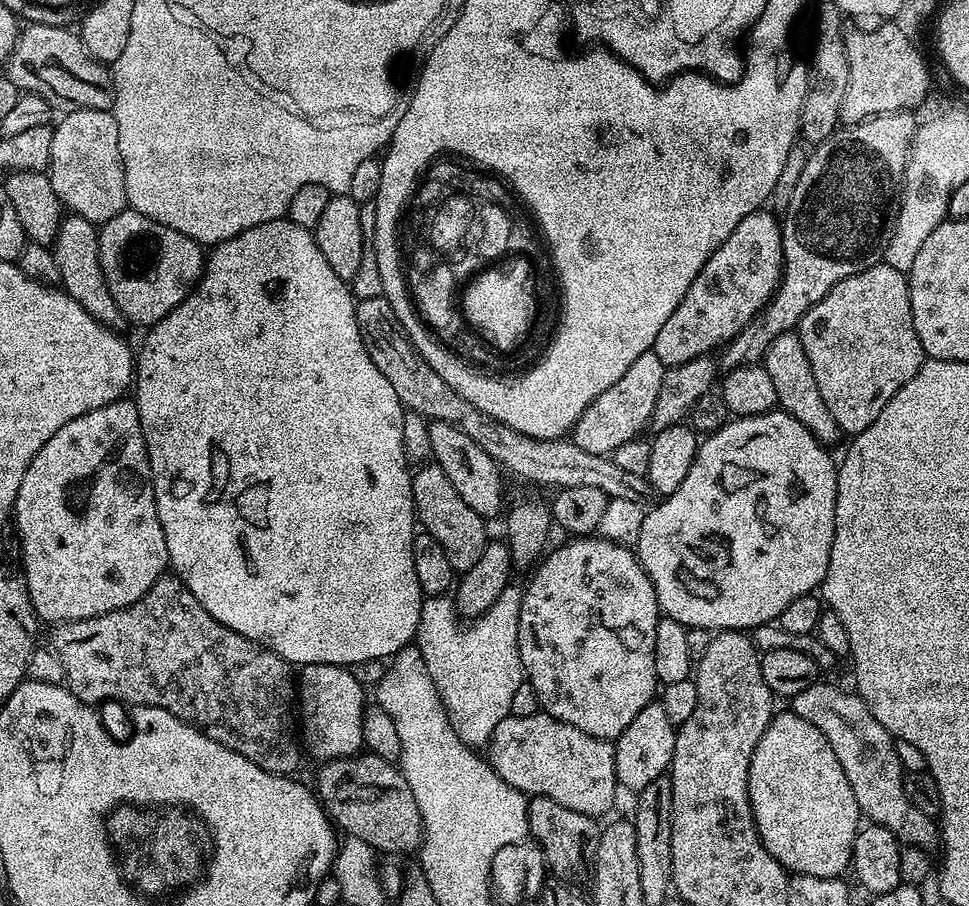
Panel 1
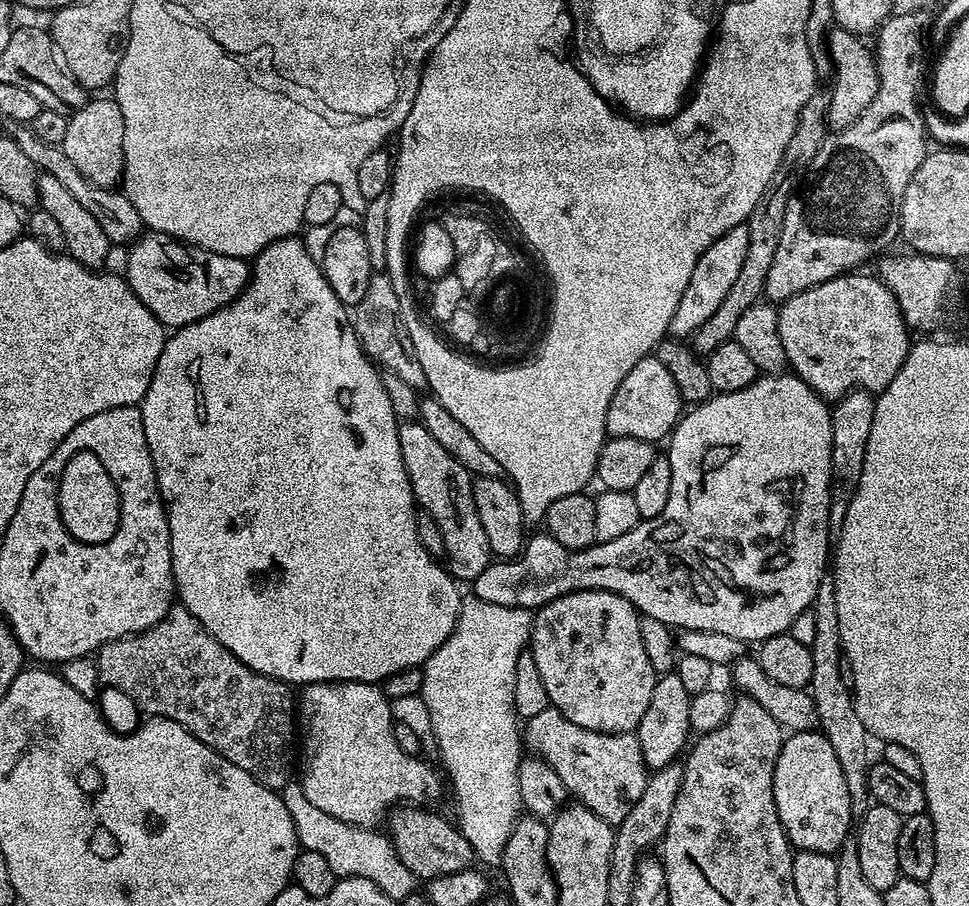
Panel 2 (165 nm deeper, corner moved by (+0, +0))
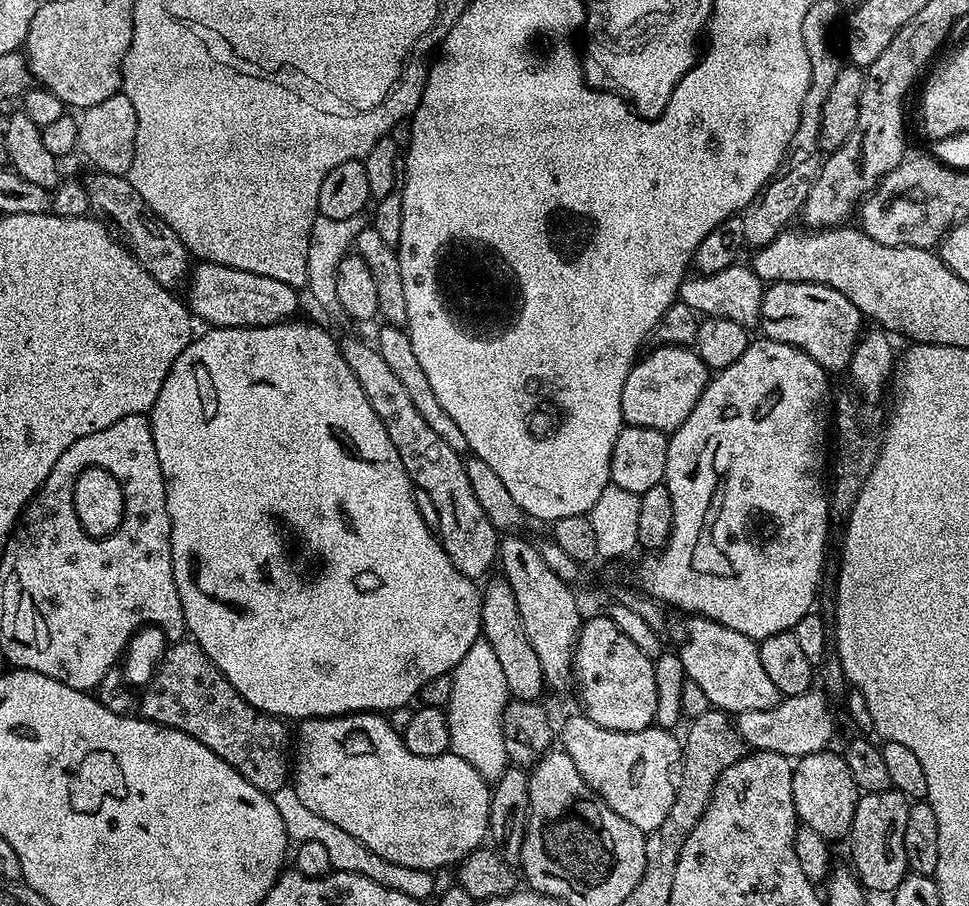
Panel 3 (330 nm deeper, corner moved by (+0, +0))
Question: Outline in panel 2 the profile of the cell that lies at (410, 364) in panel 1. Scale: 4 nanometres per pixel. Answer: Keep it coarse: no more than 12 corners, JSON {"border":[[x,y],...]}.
{"border":[[387,271],[350,319],[373,364],[427,389]]}

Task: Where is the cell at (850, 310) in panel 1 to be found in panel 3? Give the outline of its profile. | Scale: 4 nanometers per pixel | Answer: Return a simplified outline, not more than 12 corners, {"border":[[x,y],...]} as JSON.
{"border":[[821,284],[764,289],[758,328],[835,374],[860,311]]}

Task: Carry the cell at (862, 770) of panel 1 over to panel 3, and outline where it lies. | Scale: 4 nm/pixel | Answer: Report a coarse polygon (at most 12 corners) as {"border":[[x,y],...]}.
{"border":[[702,616],[678,655],[713,709],[781,701],[757,641]]}

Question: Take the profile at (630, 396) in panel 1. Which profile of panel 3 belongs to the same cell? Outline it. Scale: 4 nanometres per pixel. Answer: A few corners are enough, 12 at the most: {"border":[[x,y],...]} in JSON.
{"border":[[691,347],[632,365],[625,425],[671,434],[709,382]]}

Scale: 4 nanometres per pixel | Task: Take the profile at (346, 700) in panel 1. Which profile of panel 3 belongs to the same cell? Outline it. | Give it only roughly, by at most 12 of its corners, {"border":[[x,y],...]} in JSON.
{"border":[[387,715],[299,721],[298,798],[439,873],[488,836],[489,781]]}

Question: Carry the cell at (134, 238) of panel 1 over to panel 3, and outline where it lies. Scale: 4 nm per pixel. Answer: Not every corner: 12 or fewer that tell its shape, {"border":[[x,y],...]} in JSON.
{"border":[[200,262],[186,303],[214,328],[283,324],[297,289]]}

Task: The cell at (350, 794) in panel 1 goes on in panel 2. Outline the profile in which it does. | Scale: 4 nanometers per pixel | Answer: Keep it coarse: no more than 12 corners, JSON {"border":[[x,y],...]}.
{"border":[[396,806],[386,829],[403,864],[427,882],[471,868],[455,823]]}

